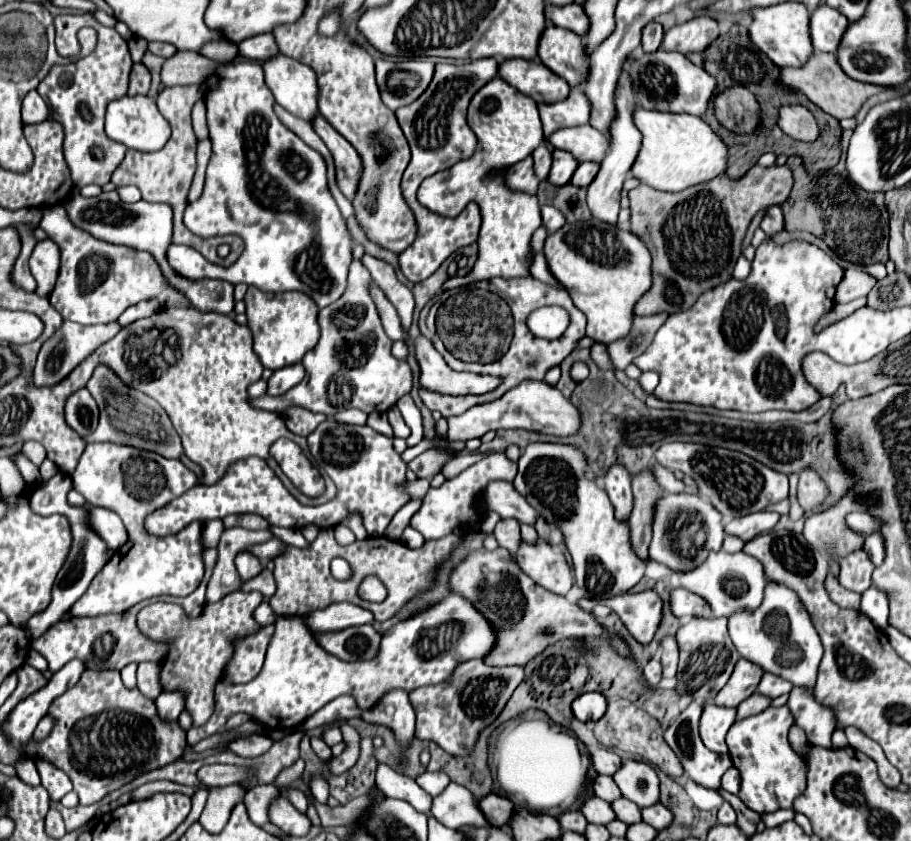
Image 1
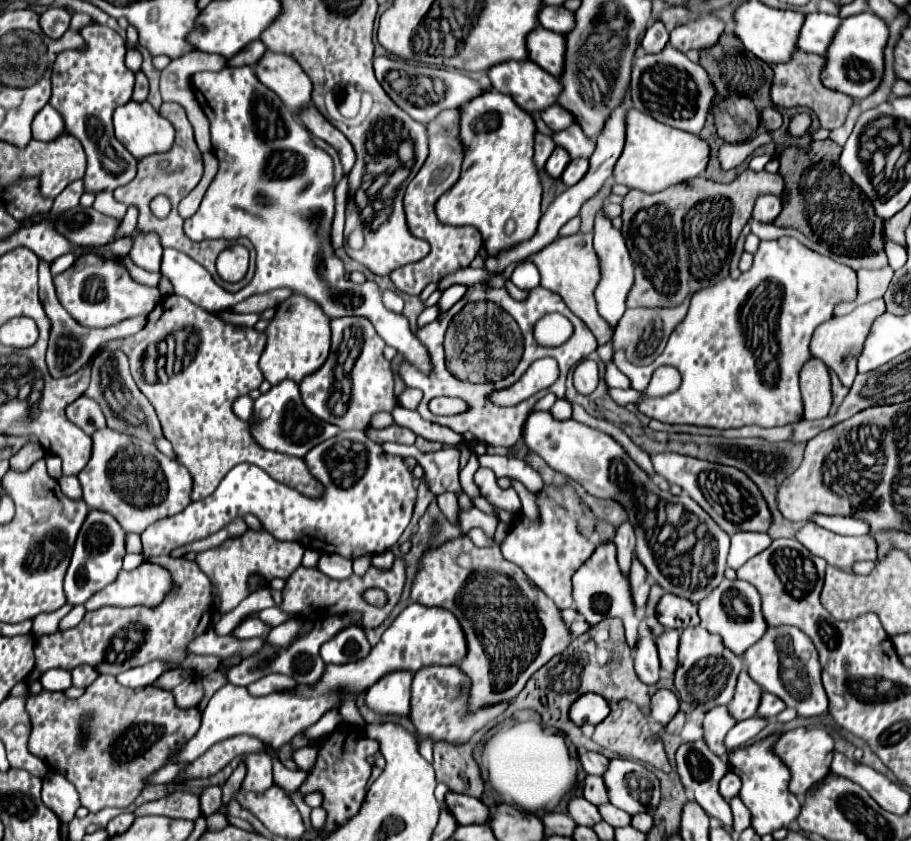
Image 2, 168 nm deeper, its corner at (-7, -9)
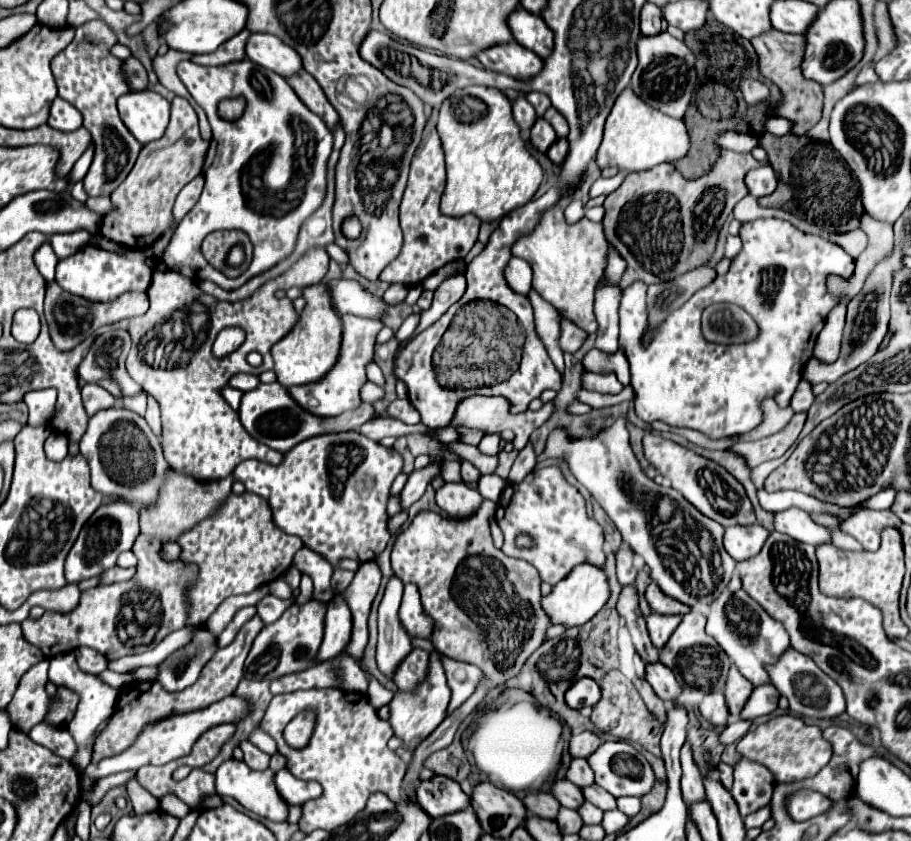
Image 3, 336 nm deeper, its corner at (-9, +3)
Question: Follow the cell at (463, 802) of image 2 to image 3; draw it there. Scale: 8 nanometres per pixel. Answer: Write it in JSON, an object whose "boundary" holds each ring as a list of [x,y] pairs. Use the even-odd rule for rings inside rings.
{"boundary":[[[434,775],[420,781],[416,787],[416,803],[430,817],[440,817],[446,813],[456,813],[468,807],[468,795],[448,777]]]}

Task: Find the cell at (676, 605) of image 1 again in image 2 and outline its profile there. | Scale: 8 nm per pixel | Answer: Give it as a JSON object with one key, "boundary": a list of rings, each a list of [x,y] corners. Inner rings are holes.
{"boundary":[[[666,593],[658,603],[658,621],[666,629],[678,629],[678,627],[694,627],[700,623],[698,609],[690,599],[682,599],[678,595]]]}

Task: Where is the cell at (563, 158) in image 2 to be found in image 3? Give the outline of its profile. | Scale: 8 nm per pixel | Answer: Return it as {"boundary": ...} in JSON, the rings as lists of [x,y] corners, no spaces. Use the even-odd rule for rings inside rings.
{"boundary":[[[538,117],[538,119],[534,121],[532,129],[530,129],[530,143],[532,143],[538,151],[546,153],[546,151],[548,151],[548,143],[552,143],[552,139],[556,139],[556,133],[552,131],[550,123],[544,121],[542,117]]]}

